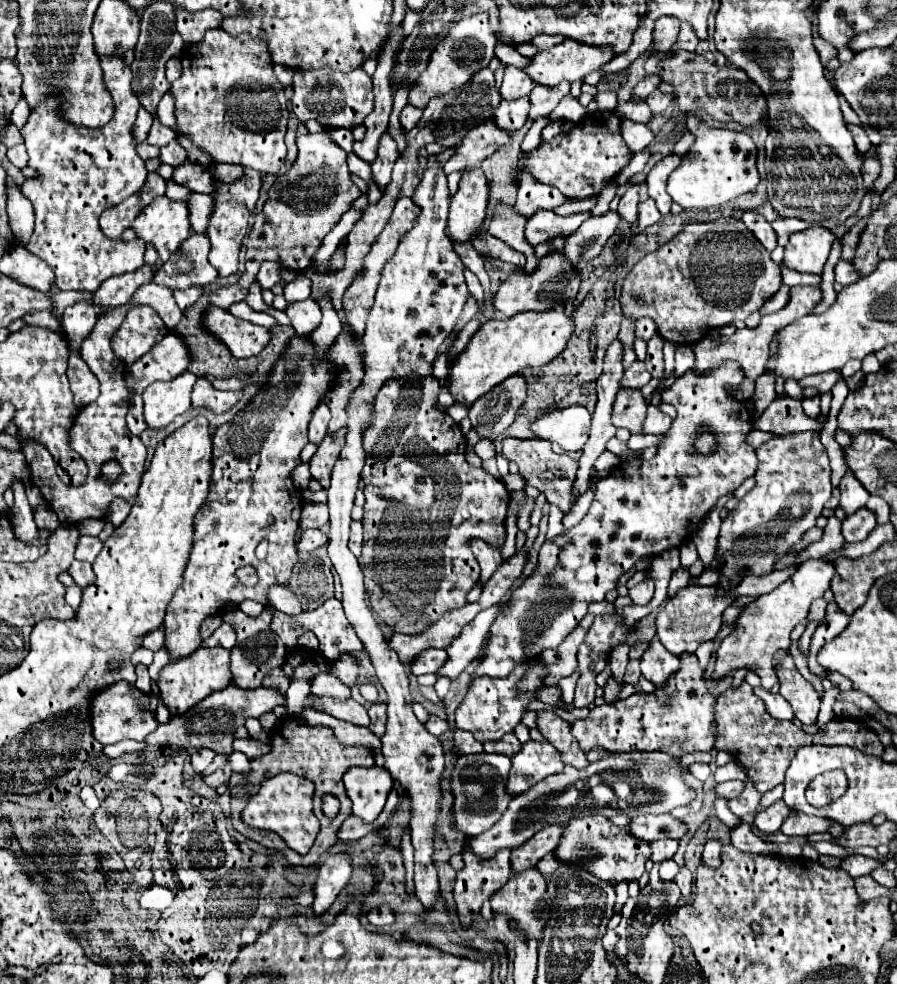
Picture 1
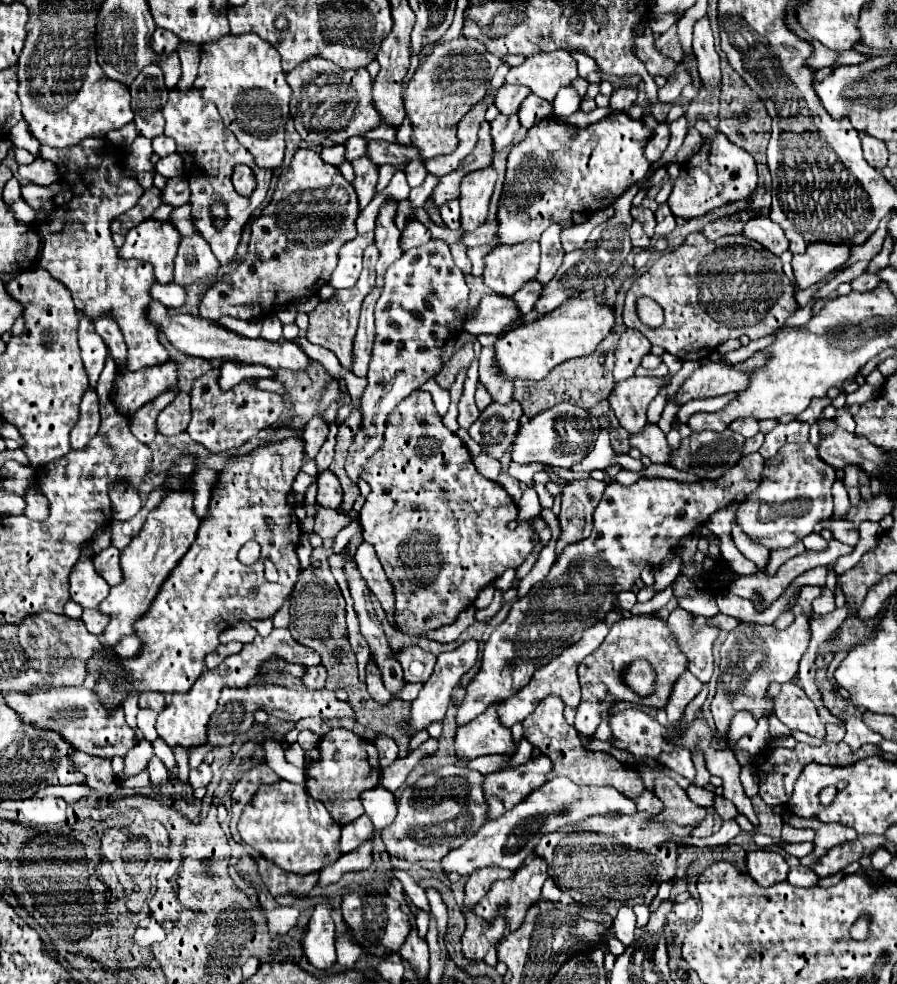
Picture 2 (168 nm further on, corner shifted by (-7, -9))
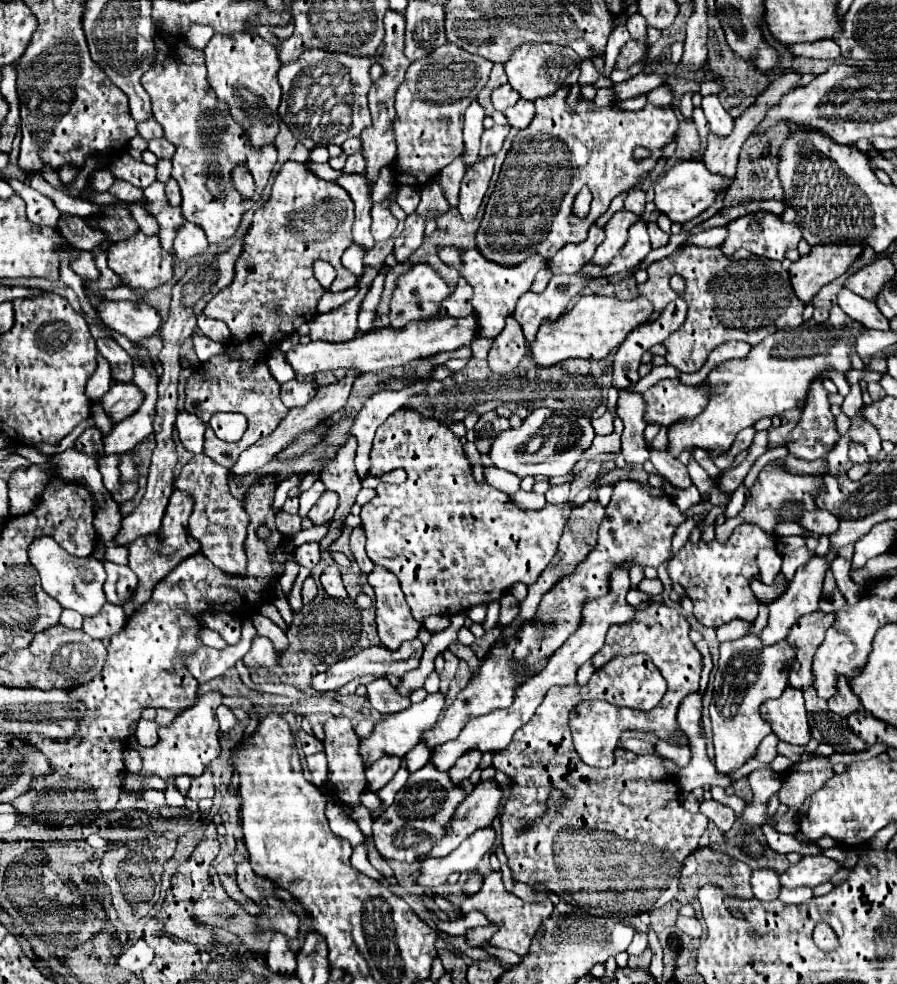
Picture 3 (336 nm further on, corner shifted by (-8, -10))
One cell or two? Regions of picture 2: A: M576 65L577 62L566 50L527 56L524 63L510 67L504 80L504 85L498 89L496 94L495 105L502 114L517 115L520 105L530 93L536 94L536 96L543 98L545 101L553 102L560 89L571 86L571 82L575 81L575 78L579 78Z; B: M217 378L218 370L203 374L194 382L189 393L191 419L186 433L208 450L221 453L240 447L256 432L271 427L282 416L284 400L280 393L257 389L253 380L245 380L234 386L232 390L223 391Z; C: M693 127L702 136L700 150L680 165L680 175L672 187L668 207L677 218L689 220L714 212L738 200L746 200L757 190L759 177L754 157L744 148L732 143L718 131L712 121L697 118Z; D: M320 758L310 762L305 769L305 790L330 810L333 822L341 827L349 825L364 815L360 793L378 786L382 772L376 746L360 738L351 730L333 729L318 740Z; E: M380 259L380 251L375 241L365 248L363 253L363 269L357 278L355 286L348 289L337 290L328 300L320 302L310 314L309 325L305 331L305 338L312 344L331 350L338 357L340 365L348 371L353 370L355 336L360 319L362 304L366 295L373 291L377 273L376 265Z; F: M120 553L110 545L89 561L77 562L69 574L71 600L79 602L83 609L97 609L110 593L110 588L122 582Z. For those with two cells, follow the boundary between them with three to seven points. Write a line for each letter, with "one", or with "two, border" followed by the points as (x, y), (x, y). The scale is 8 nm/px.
A: two, border (504, 85), (506, 83), (522, 84), (531, 92)
B: one
C: one
D: one
E: one
F: two, border (91, 558), (92, 566), (111, 586)

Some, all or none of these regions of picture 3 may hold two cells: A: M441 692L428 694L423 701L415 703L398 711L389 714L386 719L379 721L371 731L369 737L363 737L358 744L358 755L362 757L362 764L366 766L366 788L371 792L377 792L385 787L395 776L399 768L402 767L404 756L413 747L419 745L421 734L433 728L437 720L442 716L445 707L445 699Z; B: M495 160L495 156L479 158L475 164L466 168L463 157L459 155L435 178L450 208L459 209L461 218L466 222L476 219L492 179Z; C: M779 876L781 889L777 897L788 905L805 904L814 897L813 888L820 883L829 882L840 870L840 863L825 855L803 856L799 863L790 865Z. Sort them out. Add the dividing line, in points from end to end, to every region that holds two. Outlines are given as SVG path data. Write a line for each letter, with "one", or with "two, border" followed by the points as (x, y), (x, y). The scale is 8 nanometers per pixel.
A: two, border (402, 759), (386, 754), (366, 766)
B: two, border (467, 168), (459, 181), (460, 187), (456, 207)
C: two, border (781, 887), (809, 886), (812, 888)

